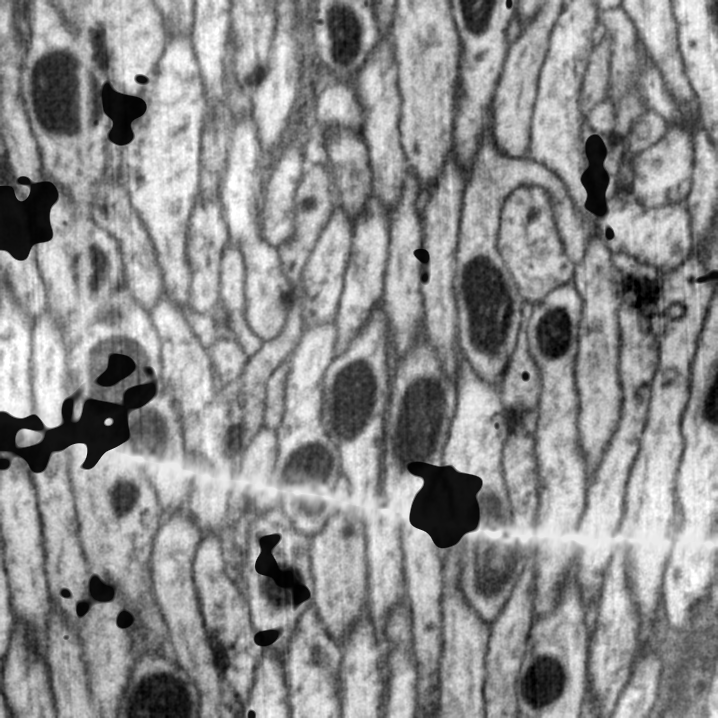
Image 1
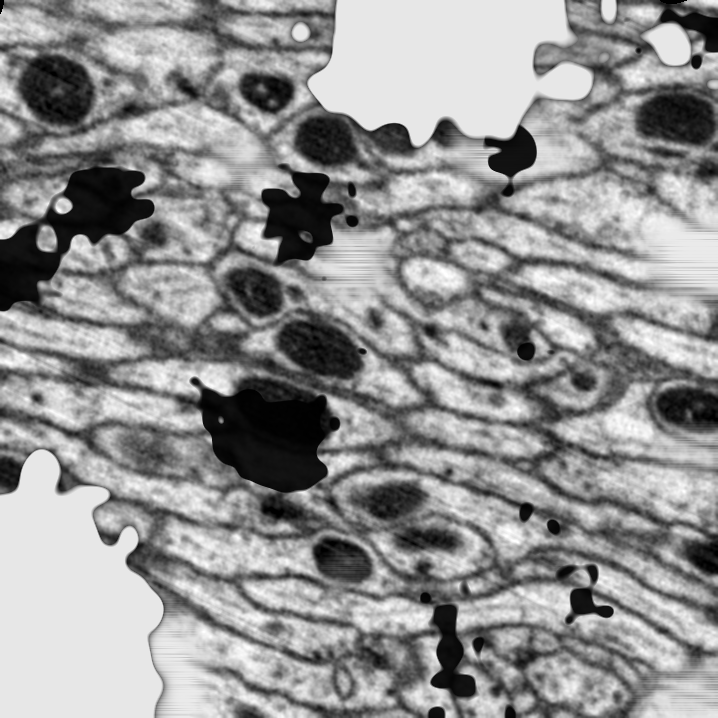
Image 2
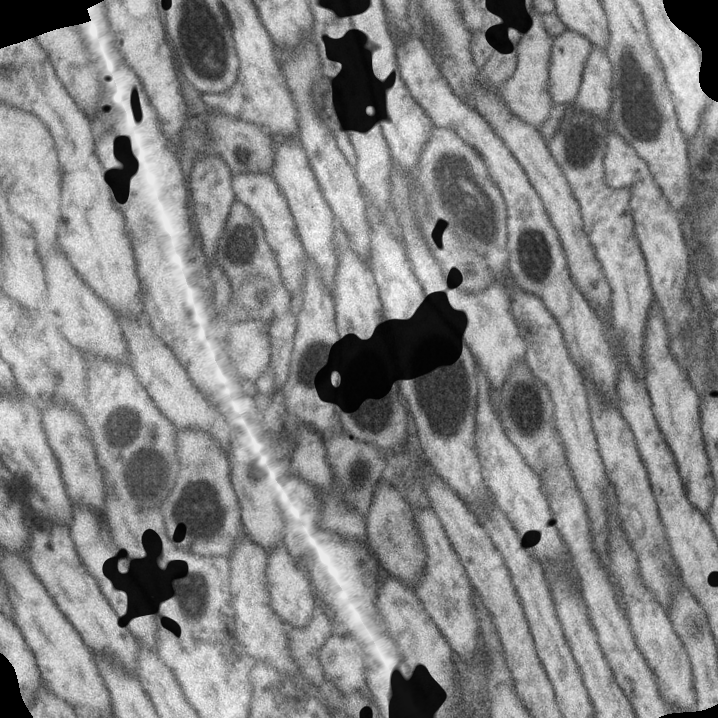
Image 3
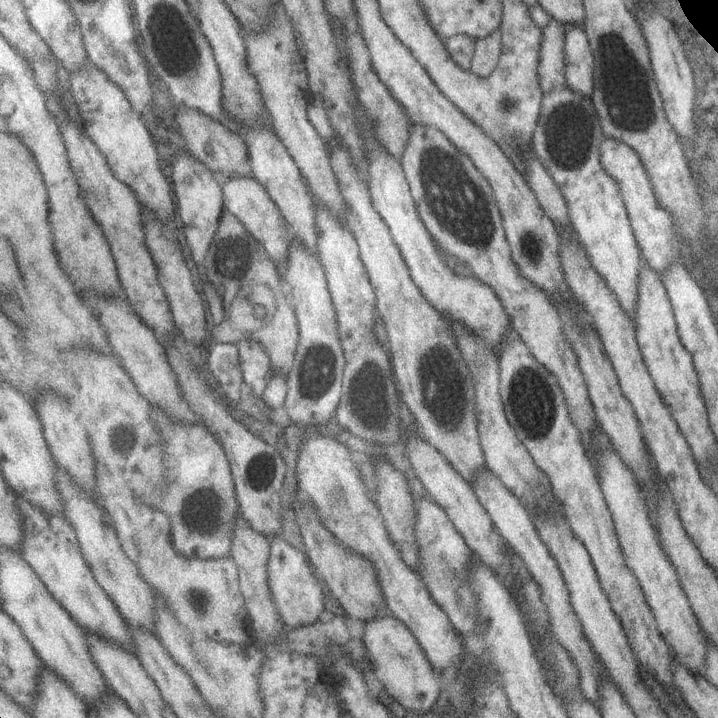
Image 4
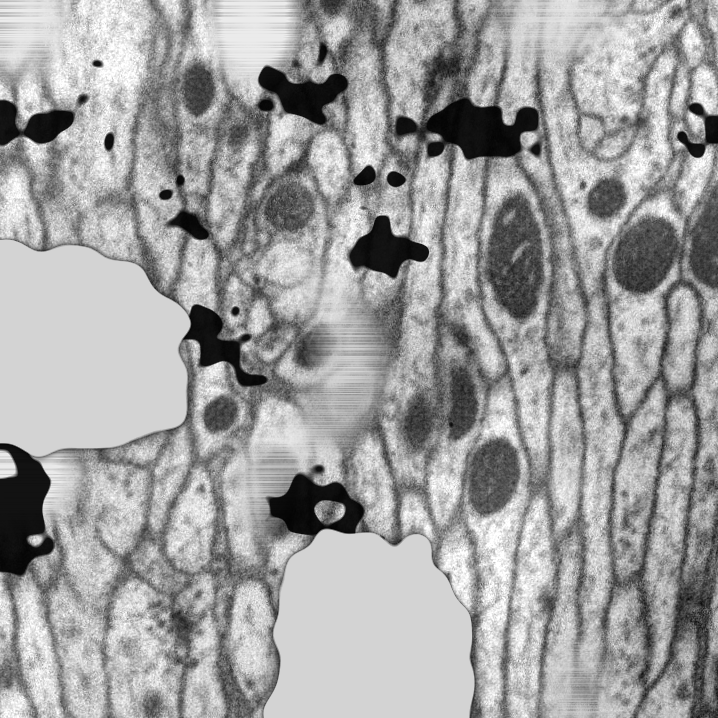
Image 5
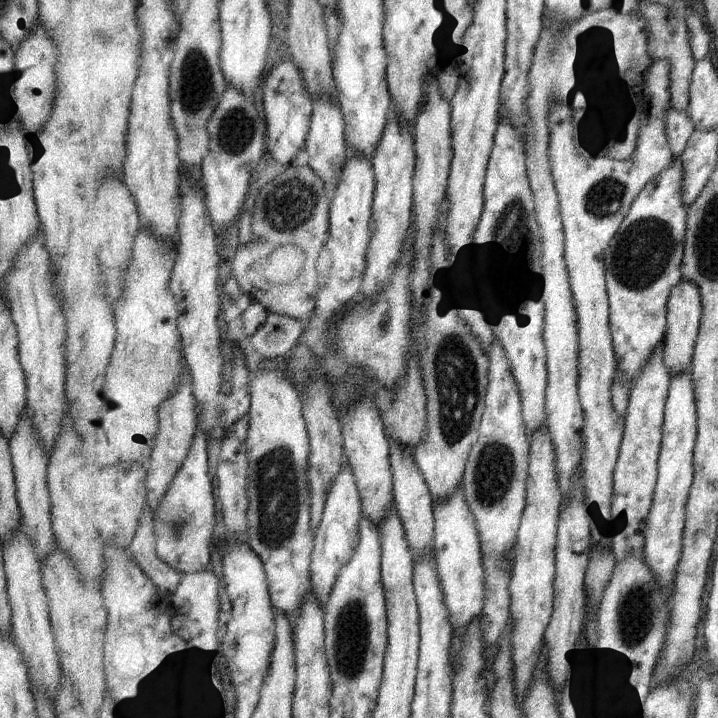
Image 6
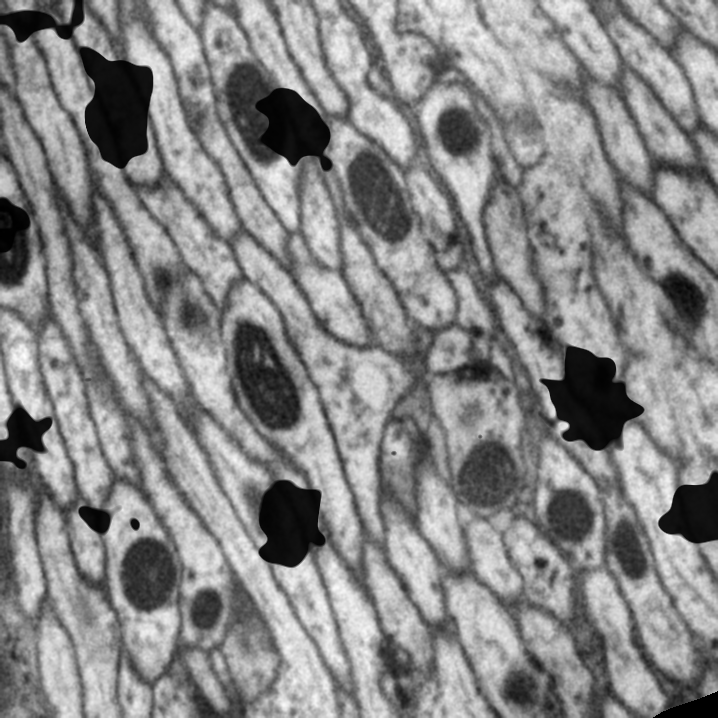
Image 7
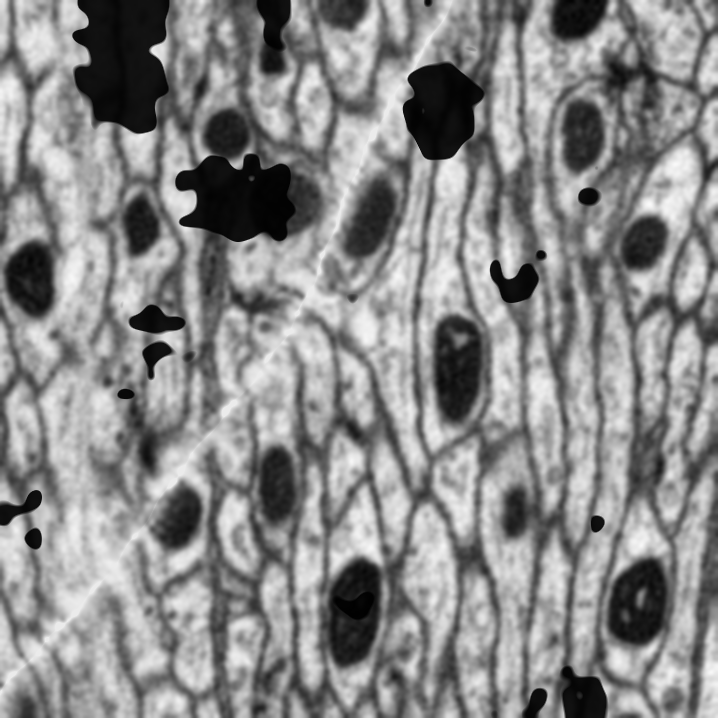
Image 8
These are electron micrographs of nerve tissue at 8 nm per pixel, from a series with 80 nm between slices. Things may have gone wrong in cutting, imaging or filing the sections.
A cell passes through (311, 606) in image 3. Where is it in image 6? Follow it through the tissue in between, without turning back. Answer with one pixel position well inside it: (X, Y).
(185, 523)

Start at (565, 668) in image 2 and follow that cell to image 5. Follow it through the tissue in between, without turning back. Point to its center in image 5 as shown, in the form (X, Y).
(615, 55)

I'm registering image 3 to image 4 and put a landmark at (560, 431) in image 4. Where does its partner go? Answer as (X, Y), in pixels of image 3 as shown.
(552, 438)

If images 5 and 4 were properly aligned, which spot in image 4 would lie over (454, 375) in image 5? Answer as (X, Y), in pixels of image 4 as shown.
(451, 330)

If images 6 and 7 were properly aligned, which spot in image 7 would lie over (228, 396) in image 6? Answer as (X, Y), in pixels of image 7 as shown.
(463, 271)

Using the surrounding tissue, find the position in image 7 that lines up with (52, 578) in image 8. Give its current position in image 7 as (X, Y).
(546, 40)

